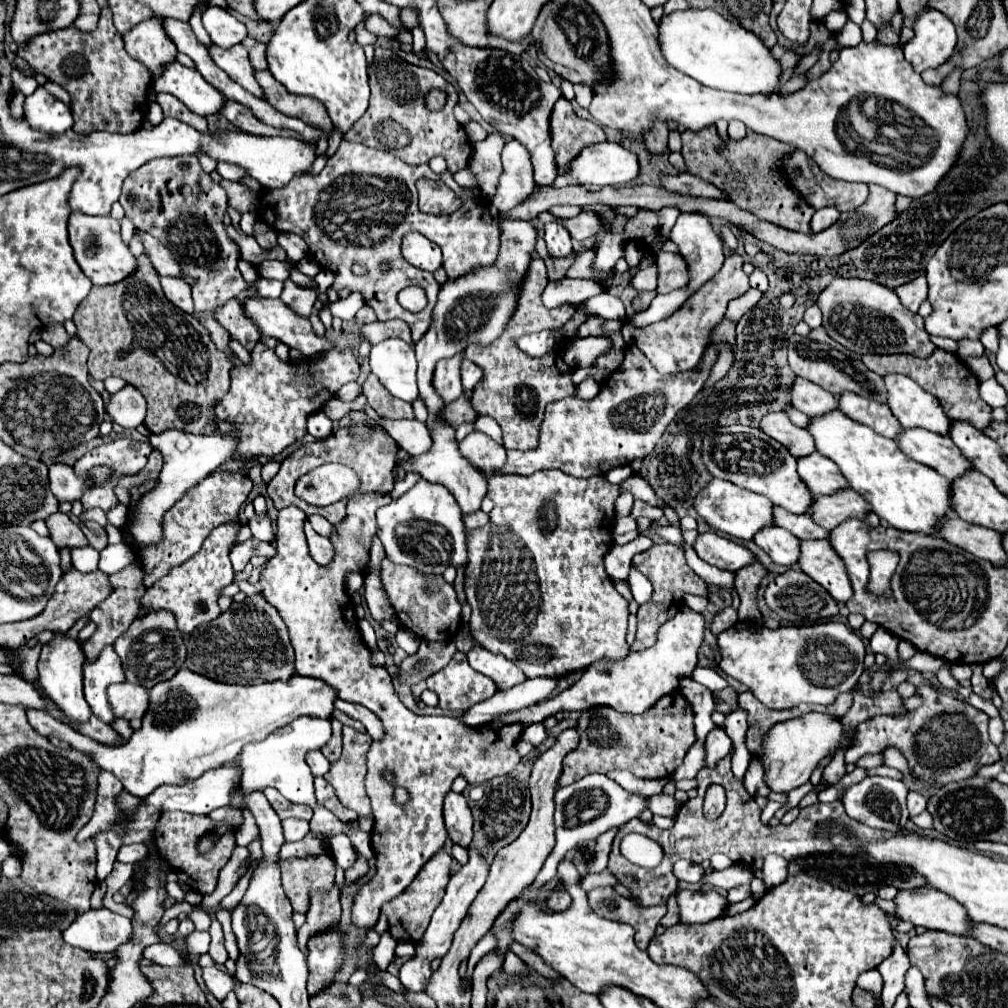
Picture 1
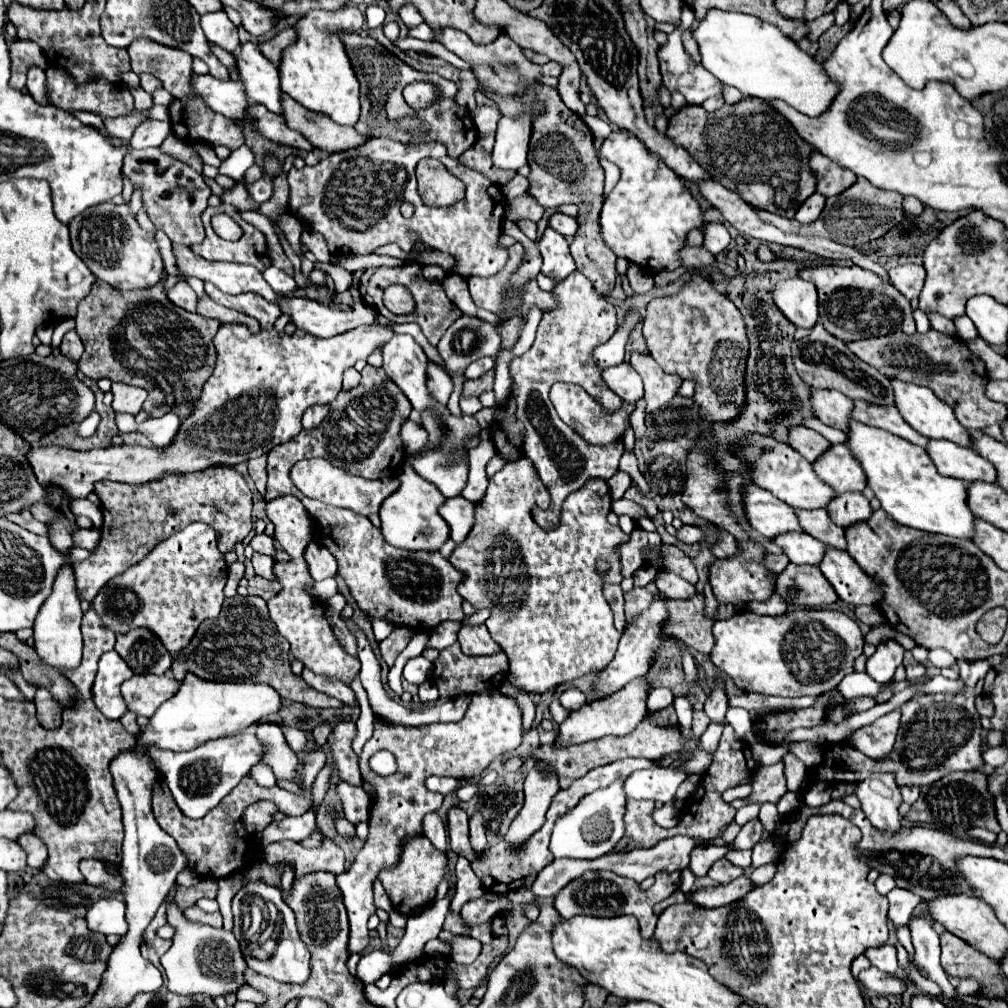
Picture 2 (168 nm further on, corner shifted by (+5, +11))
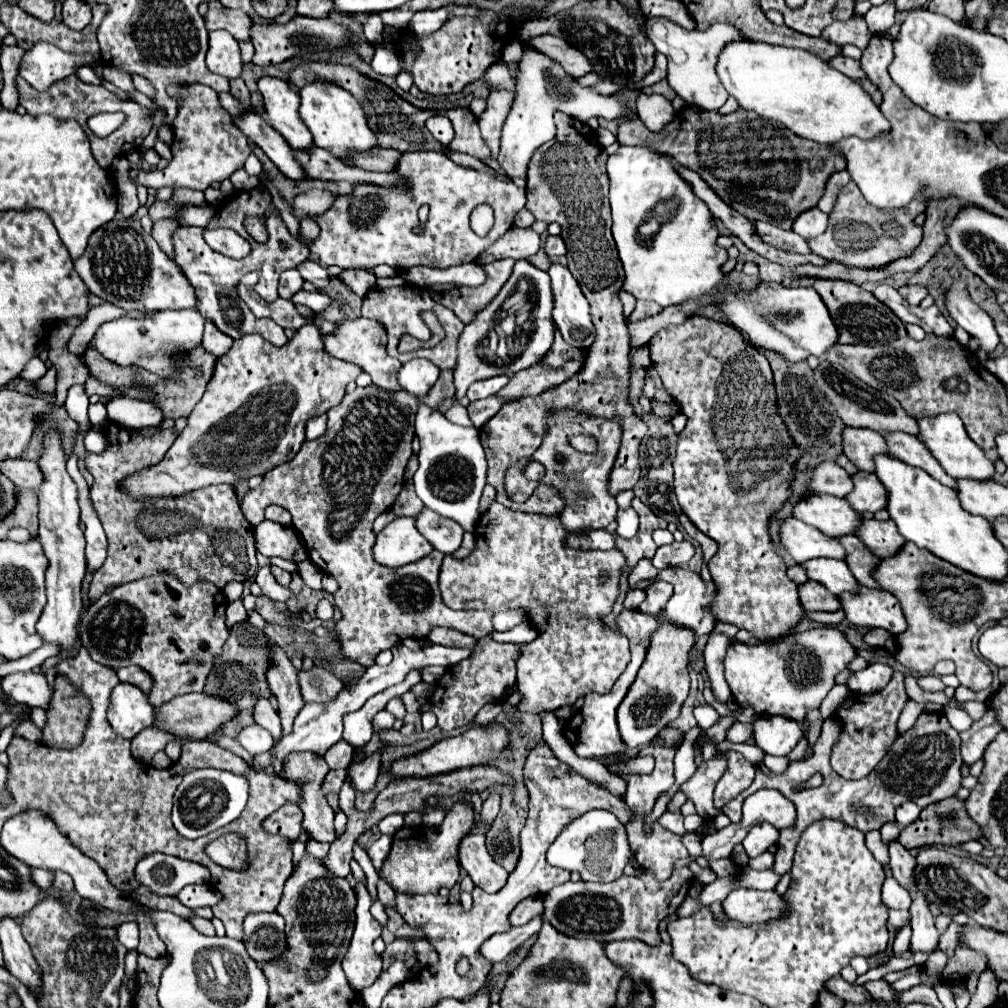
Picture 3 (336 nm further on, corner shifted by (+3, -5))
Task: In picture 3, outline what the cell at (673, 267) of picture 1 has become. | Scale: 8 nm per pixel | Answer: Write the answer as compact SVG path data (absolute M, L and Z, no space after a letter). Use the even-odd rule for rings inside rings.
M690 316L680 326L662 328L650 340L650 360L666 392L682 404L682 412L688 416L686 428L678 436L674 460L674 492L680 508L700 532L720 546L708 562L716 584L712 614L716 620L750 630L758 640L782 638L800 622L804 610L798 606L796 584L786 576L786 564L772 548L766 520L788 498L792 468L800 452L776 412L776 392L768 360L730 324L704 316Z

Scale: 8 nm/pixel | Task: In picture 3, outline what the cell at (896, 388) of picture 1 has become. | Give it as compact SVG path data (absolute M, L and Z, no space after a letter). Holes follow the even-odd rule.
M936 414L936 416L924 416L918 418L918 440L936 456L940 466L952 476L952 478L976 478L976 480L988 480L994 474L994 464L986 458L984 450L978 448L970 436L964 430L964 424L954 414Z

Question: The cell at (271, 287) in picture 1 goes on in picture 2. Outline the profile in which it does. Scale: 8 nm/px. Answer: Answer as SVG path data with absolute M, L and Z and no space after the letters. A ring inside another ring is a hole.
M270 266L270 268L264 272L264 280L266 280L278 294L282 294L282 296L292 294L294 290L298 290L296 280L294 280L292 276L288 276L286 272L278 270L276 266Z

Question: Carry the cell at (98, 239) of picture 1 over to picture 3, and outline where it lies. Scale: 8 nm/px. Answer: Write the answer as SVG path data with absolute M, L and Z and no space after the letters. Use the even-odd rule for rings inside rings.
M114 218L94 230L84 254L74 260L74 266L94 296L124 310L146 312L196 306L194 288L190 286L186 276L160 250L156 240L144 232L138 220Z

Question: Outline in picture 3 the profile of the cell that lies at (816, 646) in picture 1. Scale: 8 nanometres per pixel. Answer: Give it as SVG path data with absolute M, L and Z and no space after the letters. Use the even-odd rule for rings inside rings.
M832 626L790 634L770 644L742 644L734 640L724 658L726 682L742 708L750 706L758 716L786 714L794 720L802 720L810 710L822 704L826 694L836 686L834 678L846 670L856 656L858 652L846 634Z

